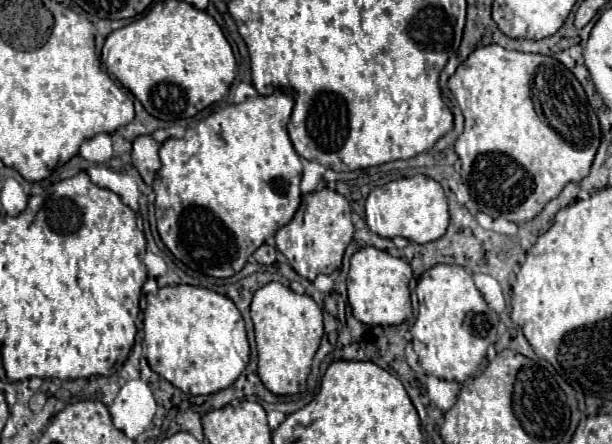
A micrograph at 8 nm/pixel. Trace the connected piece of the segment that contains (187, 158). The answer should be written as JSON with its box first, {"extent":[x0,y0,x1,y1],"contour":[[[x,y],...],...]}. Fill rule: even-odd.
{"extent":[154,90,302,278],"contour":[[[280,90],[272,96],[248,98],[242,104],[232,104],[210,114],[198,126],[188,128],[182,138],[168,138],[160,146],[162,168],[154,178],[158,234],[166,248],[186,266],[198,268],[208,276],[228,278],[244,268],[252,252],[266,238],[274,236],[278,228],[292,220],[302,196],[302,160],[286,128],[292,108],[294,98]]]}

